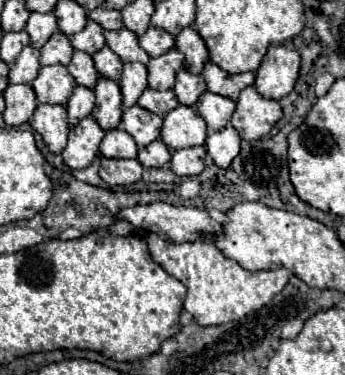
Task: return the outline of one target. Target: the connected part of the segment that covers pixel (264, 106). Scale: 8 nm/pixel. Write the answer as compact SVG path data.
M248 86L240 92L236 112L232 116L232 126L244 140L260 140L274 128L280 118L280 104L276 100L262 98L254 86Z

